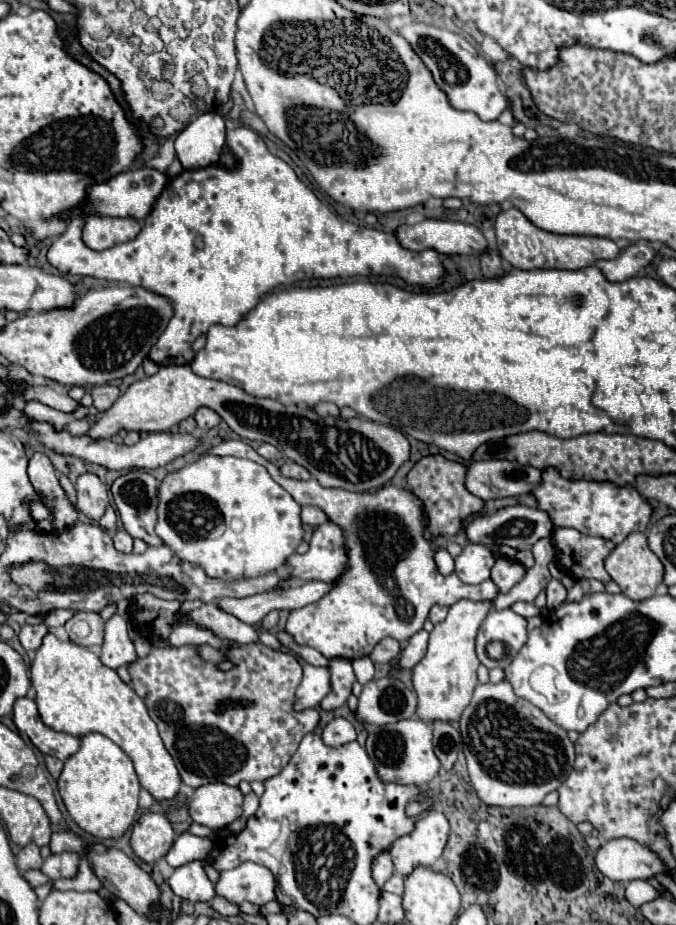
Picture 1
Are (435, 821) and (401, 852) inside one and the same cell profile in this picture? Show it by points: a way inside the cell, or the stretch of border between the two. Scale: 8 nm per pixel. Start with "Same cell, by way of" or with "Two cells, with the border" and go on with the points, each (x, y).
Same cell, by way of (410, 845)

